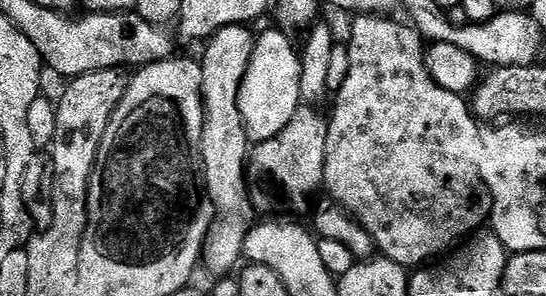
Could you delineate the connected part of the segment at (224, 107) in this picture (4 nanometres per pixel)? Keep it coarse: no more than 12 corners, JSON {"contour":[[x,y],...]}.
{"contour":[[254,32],[207,41],[200,159],[208,226],[203,267],[237,271],[253,211],[240,83]]}

